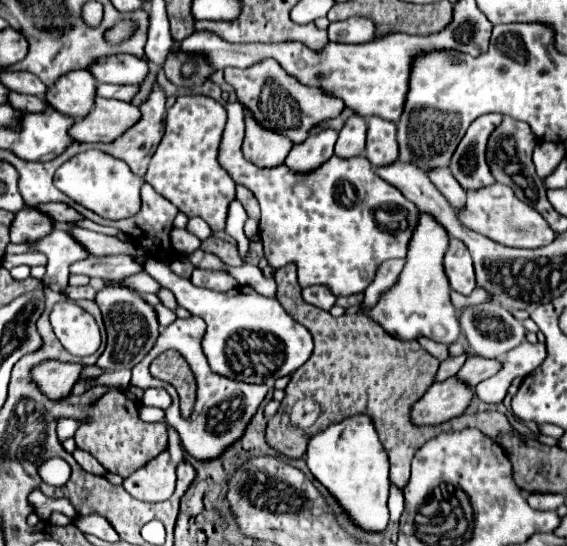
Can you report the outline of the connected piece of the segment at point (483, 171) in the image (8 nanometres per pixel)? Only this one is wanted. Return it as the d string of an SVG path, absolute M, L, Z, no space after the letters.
M484 114L474 120L452 154L448 168L464 190L478 190L496 182L486 162L486 144L488 136L492 130L496 130L500 120L500 114Z

